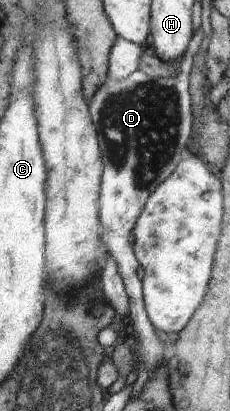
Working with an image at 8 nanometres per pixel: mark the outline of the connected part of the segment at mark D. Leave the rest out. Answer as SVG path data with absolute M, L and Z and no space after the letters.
M201 25L196 32L188 42L175 77L151 77L142 69L136 69L128 78L120 80L107 74L87 102L104 163L99 196L101 240L122 277L129 300L128 330L132 339L138 342L139 361L144 364L150 379L165 364L168 356L164 343L146 314L143 286L136 273L140 265L133 251L130 234L148 197L174 172L188 151L193 132L189 76L194 66L194 56L205 37Z

